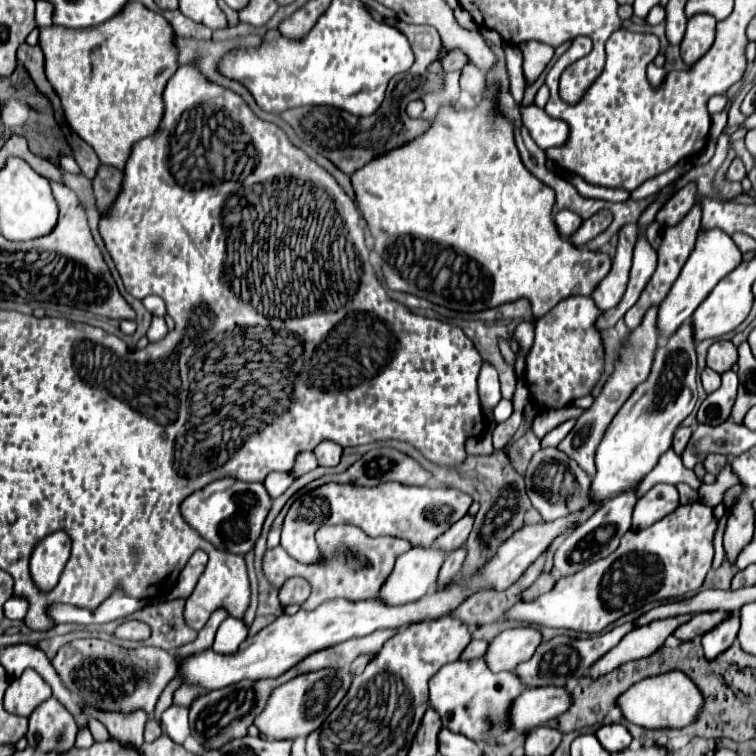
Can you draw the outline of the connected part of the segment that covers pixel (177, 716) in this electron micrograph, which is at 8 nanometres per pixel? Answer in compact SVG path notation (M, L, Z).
M172 704L168 710L162 712L160 722L162 722L164 732L178 744L182 744L186 740L186 736L190 734L190 728L188 728L188 708Z

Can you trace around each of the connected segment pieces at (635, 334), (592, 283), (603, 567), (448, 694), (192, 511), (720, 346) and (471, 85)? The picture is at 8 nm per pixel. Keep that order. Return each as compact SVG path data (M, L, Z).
M652 306L649 309L643 321L640 322L638 328L634 328L628 338L622 342L622 346L618 348L618 360L614 366L614 372L610 374L610 378L604 382L600 394L594 398L592 406L588 410L584 410L578 420L576 426L572 428L572 432L560 442L560 450L564 450L572 460L576 460L580 464L582 470L586 470L590 476L594 476L596 468L594 468L594 452L608 428L608 424L612 422L612 418L616 416L616 412L620 410L620 406L626 402L626 398L632 394L632 390L642 384L648 374L650 374L650 366L652 366L652 358L655 356L658 343L658 332L654 328L657 320L657 307Z
M492 84L490 88L484 90L482 100L474 108L462 108L458 110L452 104L446 104L440 108L436 118L430 124L430 130L420 134L420 138L414 138L412 142L406 142L404 146L396 150L388 150L388 154L380 154L380 158L374 158L368 162L368 166L356 170L350 174L352 188L356 192L356 204L366 220L366 226L374 238L374 252L382 260L382 276L384 284L390 290L398 292L408 292L420 298L426 298L434 304L452 308L452 310L464 310L464 312L478 312L484 308L494 308L506 302L514 302L518 298L528 298L532 302L532 312L534 318L542 318L548 310L552 310L560 300L572 296L572 294L582 294L590 296L592 290L598 286L598 282L608 274L610 270L610 256L604 252L588 252L588 250L578 250L572 246L568 240L560 238L554 220L552 220L552 208L554 208L554 190L542 184L538 178L534 178L522 164L518 148L514 144L514 124L502 114L496 114L496 102L498 102L498 86Z
M696 500L690 504L680 504L672 514L664 516L656 524L642 528L642 530L628 530L624 538L620 538L620 546L600 562L594 562L592 566L586 566L584 570L558 578L556 586L548 592L536 598L534 602L520 602L514 608L506 612L506 620L522 620L534 626L550 626L550 628L566 628L586 634L598 634L608 624L618 620L620 616L642 608L648 602L668 600L668 598L680 598L686 592L698 590L706 578L706 572L712 566L714 558L714 532L718 528L718 518L714 516L712 508L704 502Z
M484 658L470 662L458 660L442 666L430 678L430 706L440 714L444 728L476 742L496 742L508 734L508 706L512 706L512 698L520 696L520 690L524 690L524 682L514 672L494 674L488 670Z
M224 478L224 480L216 480L216 482L208 484L206 488L194 492L192 496L188 496L182 502L180 510L182 510L184 520L204 540L212 542L220 550L244 556L254 548L270 506L272 506L272 498L268 496L264 484L260 484L260 482L246 484L246 482L238 482L234 478Z
M718 340L710 346L708 350L708 366L712 370L716 370L718 374L726 372L732 368L732 364L736 364L738 360L738 352L736 352L736 346L728 340Z
M470 60L466 62L466 66L462 68L462 76L460 76L460 86L462 90L466 90L470 96L480 96L480 92L484 90L484 72L480 72Z

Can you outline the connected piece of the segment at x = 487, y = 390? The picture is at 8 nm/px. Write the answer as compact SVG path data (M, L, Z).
M482 362L482 370L478 376L478 392L480 392L482 406L486 406L486 408L494 408L502 398L498 374L490 362Z

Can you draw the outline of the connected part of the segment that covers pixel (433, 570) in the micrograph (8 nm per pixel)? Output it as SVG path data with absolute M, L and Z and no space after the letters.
M412 546L396 560L392 574L380 590L380 598L392 606L420 600L436 588L444 558L446 552L436 546Z

